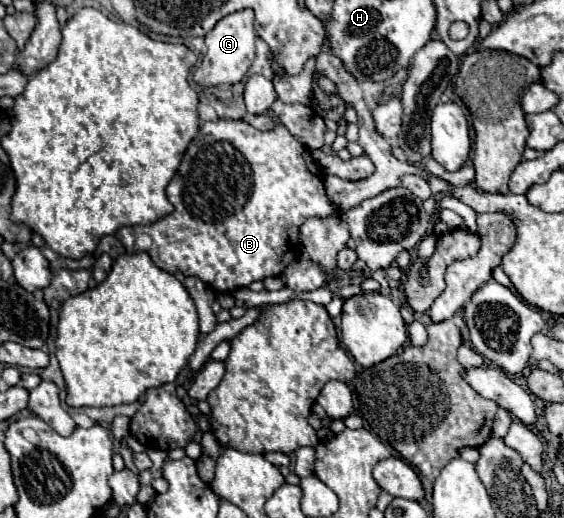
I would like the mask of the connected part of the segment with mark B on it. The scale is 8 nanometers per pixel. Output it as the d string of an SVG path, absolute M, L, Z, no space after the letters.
M228 119L204 123L198 139L188 145L182 155L180 169L166 187L166 195L168 201L174 203L174 211L150 225L122 227L116 231L116 237L126 247L126 253L144 251L162 271L194 275L214 291L230 293L240 287L248 287L252 281L278 277L290 261L300 257L298 229L302 221L310 217L330 217L336 213L336 207L324 191L322 179L324 175L308 149L298 143L284 125L260 131L246 121Z

